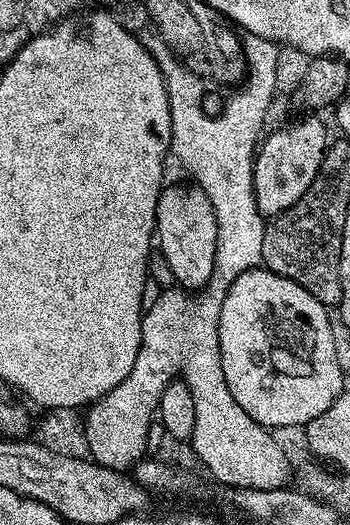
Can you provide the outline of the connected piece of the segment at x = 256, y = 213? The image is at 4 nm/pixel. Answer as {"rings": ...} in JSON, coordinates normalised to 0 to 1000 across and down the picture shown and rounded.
{"rings":[[[709,65],[694,74],[703,147],[686,171],[640,202],[629,225],[603,225],[583,211],[583,194],[571,189],[571,164],[563,143],[537,131],[466,76],[420,82],[423,97],[457,124],[469,158],[480,170],[480,196],[491,202],[491,276],[489,291],[549,330],[546,345],[571,356],[577,366],[611,389],[623,419],[623,472],[611,518],[583,550],[540,556],[523,549],[469,552],[446,568],[446,577],[414,589],[400,608],[400,661],[383,686],[383,701],[360,716],[349,731],[337,731],[311,750],[297,752],[274,771],[274,789],[389,789],[389,796],[411,796],[411,811],[434,813],[440,783],[454,775],[457,752],[491,722],[511,716],[537,730],[554,754],[554,785],[566,806],[566,836],[571,857],[583,865],[606,865],[594,872],[594,895],[620,910],[629,926],[689,926],[691,930],[737,930],[740,933],[806,933],[826,924],[840,905],[840,890],[794,853],[774,825],[743,811],[691,781],[680,764],[669,762],[657,739],[649,737],[646,716],[637,714],[634,686],[626,663],[626,602],[634,579],[646,571],[646,556],[680,533],[680,526],[706,514],[734,512],[751,501],[749,457],[760,429],[757,410],[743,406],[726,366],[720,318],[731,314],[737,272],[746,269],[743,246],[754,240],[754,210],[777,202],[777,185],[794,177],[789,162],[789,131],[806,109],[791,82],[734,65]]]}

